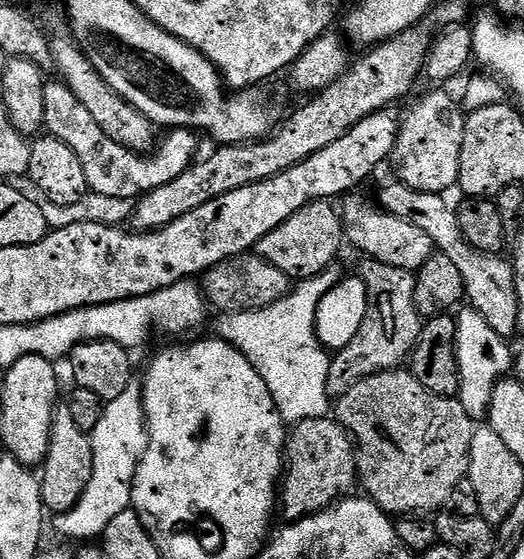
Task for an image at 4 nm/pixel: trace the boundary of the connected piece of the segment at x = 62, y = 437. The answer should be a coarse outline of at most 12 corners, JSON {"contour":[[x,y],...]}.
{"contour":[[66,407],[52,417],[40,477],[49,514],[66,513],[94,471],[90,434]]}

